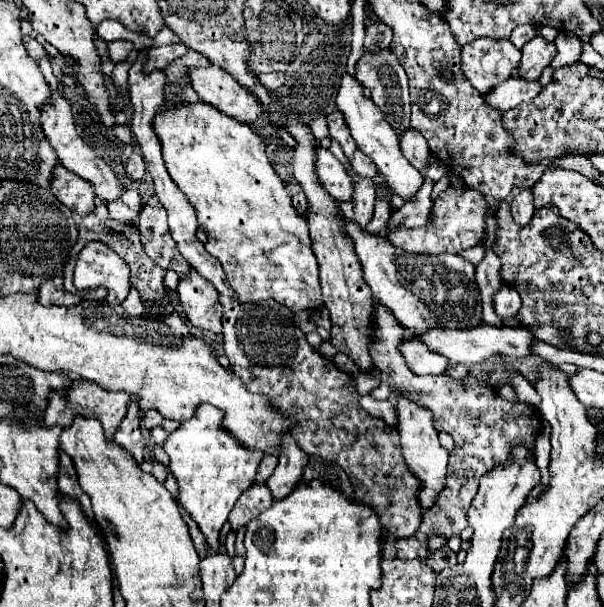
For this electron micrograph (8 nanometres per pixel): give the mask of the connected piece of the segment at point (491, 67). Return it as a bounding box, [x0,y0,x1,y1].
[462,37,520,95]

